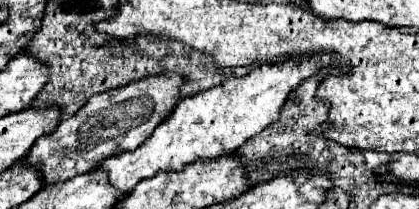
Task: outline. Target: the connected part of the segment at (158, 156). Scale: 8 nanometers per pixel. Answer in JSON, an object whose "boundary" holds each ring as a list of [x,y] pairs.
{"boundary":[[[330,53],[314,57],[292,57],[284,63],[262,65],[244,77],[228,79],[212,89],[184,97],[178,101],[172,115],[160,123],[136,151],[108,157],[100,163],[100,167],[108,171],[110,183],[116,189],[130,193],[138,181],[150,179],[158,171],[180,171],[184,165],[198,159],[216,159],[218,155],[234,153],[246,139],[258,135],[268,125],[278,121],[282,105],[304,79],[316,75],[324,67],[334,65],[336,63]]]}

